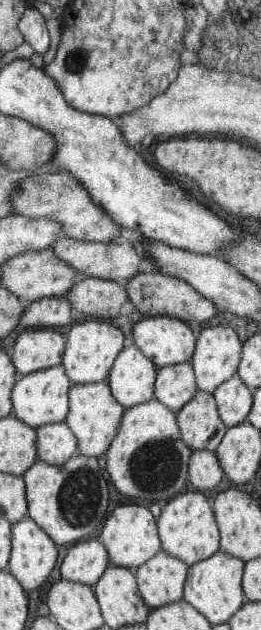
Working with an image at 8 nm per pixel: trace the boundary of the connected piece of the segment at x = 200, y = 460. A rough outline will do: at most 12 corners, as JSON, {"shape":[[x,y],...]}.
{"shape":[[198,450],[189,461],[189,482],[215,488],[225,479],[214,451]]}

